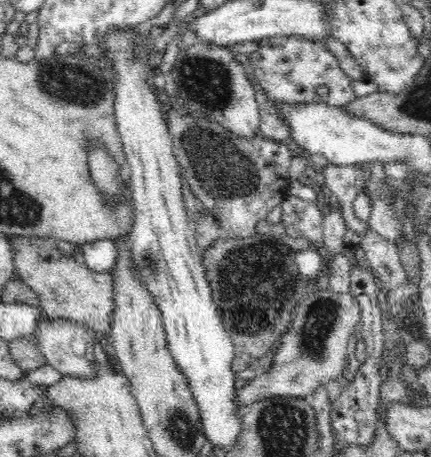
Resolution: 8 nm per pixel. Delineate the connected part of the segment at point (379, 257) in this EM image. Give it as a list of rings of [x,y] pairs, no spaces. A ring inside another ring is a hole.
[[[369,227],[361,235],[357,249],[365,265],[379,275],[383,286],[382,294],[401,287],[406,282],[406,271],[396,243],[379,236]]]

